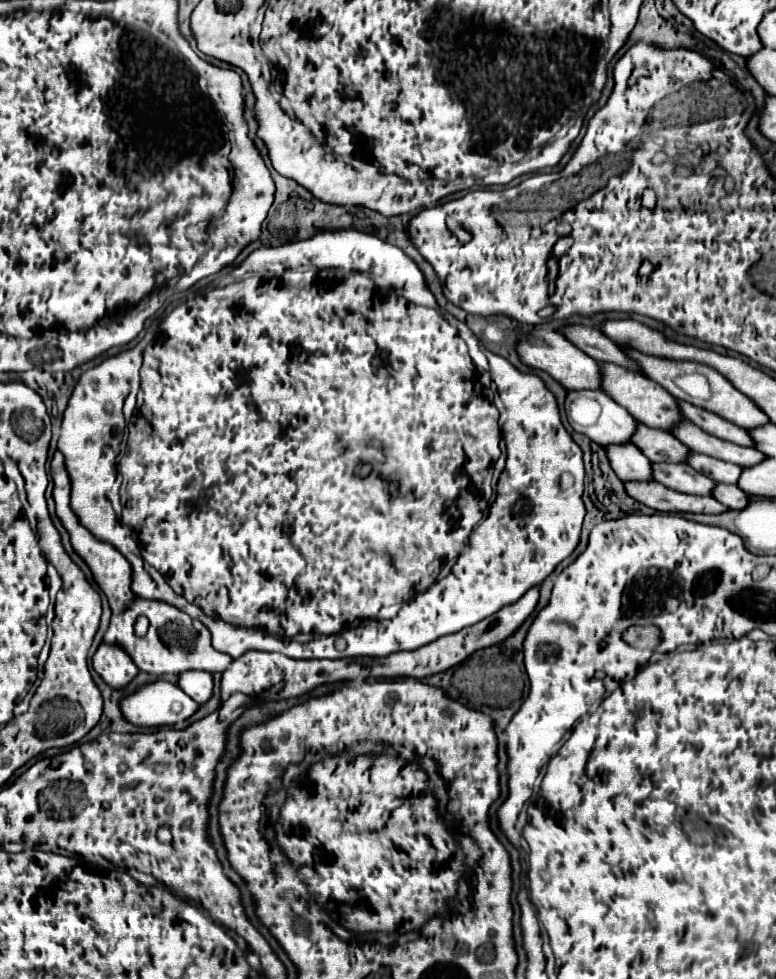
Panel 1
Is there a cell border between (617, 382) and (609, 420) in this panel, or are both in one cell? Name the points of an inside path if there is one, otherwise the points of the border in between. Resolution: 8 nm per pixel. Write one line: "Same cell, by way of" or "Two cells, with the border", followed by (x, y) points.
Two cells, with the border (600, 391), (613, 398), (617, 404), (620, 404), (629, 414), (632, 414), (633, 418), (637, 421)

